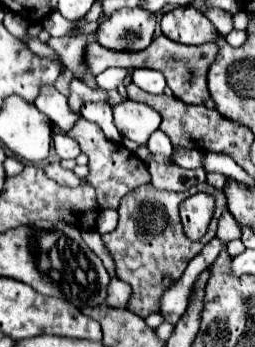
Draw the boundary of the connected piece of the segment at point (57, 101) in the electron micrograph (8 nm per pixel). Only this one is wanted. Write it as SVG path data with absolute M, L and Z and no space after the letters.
M47 87L47 91L43 91L43 95L35 99L35 107L41 113L45 113L63 133L69 132L75 125L75 121L81 117L80 113L71 111L67 99L55 87Z

